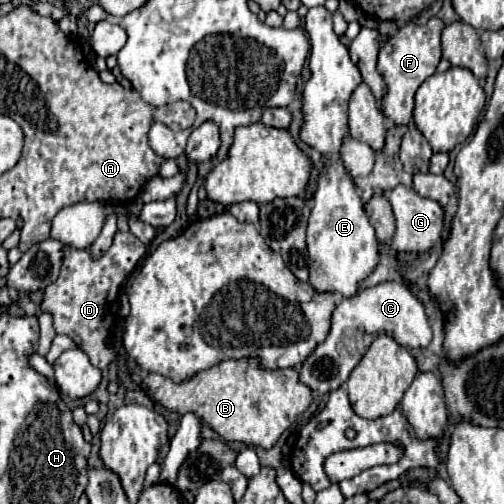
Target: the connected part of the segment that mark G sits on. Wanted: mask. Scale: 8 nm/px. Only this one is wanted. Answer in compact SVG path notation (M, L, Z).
M396 186L394 192L388 194L388 202L394 210L396 220L396 234L394 234L394 250L400 254L420 254L430 250L442 234L444 228L444 210L438 202L432 202L430 198L418 196L412 188Z

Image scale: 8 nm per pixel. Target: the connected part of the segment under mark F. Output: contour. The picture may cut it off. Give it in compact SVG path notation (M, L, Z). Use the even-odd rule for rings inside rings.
M430 18L428 24L418 26L414 22L408 22L402 26L394 36L390 36L378 54L378 72L386 84L386 94L382 98L382 112L388 120L394 124L408 124L414 110L414 94L418 86L434 74L438 62L440 62L440 32L444 28L444 22L440 18Z

